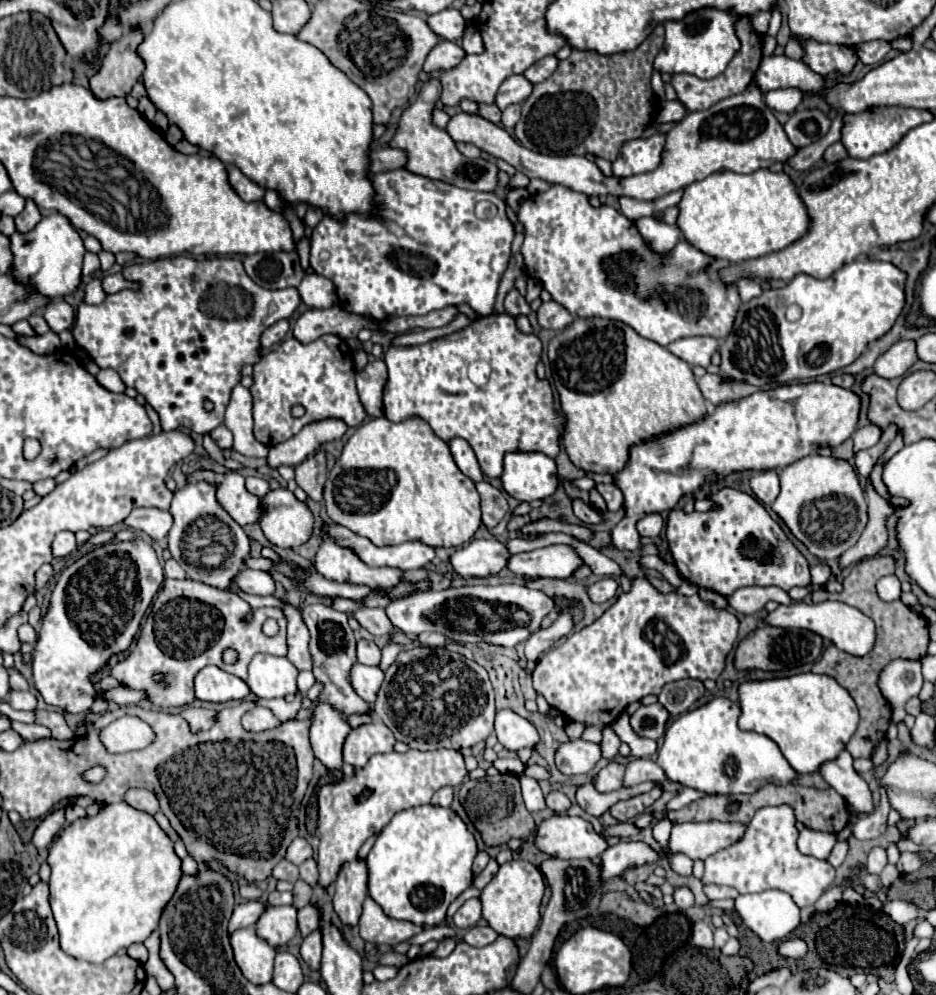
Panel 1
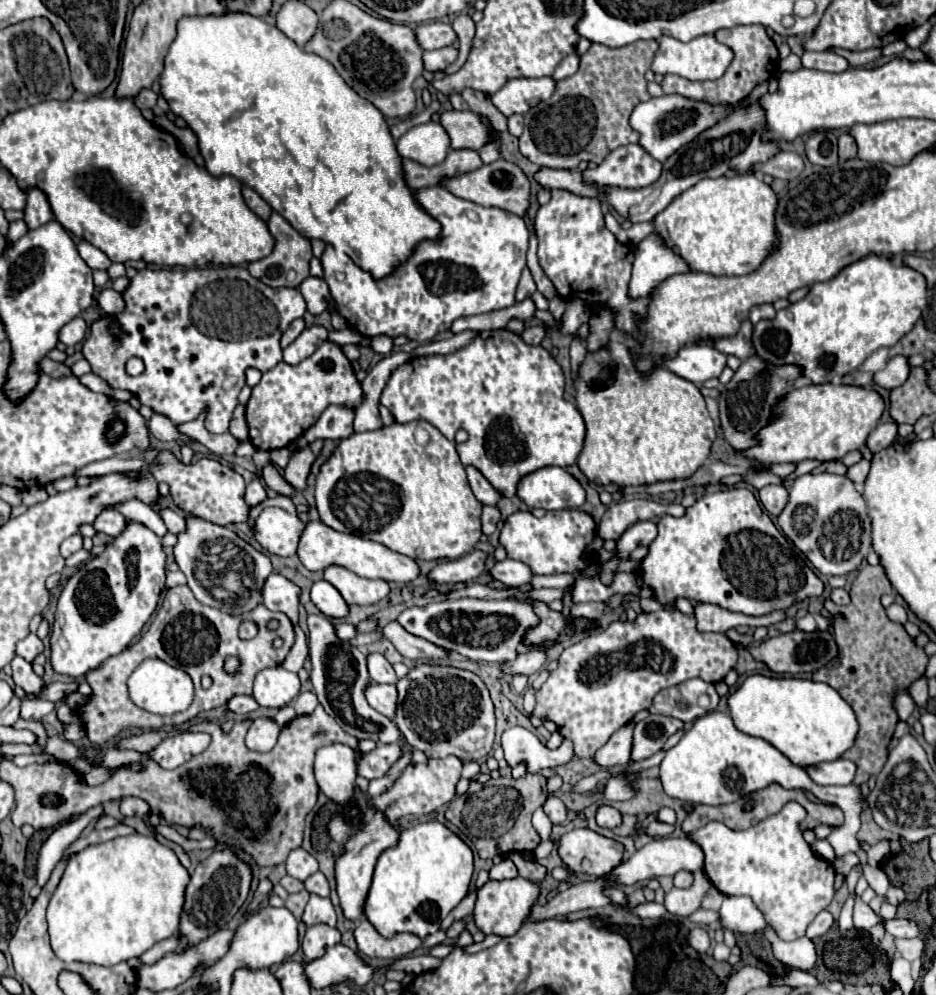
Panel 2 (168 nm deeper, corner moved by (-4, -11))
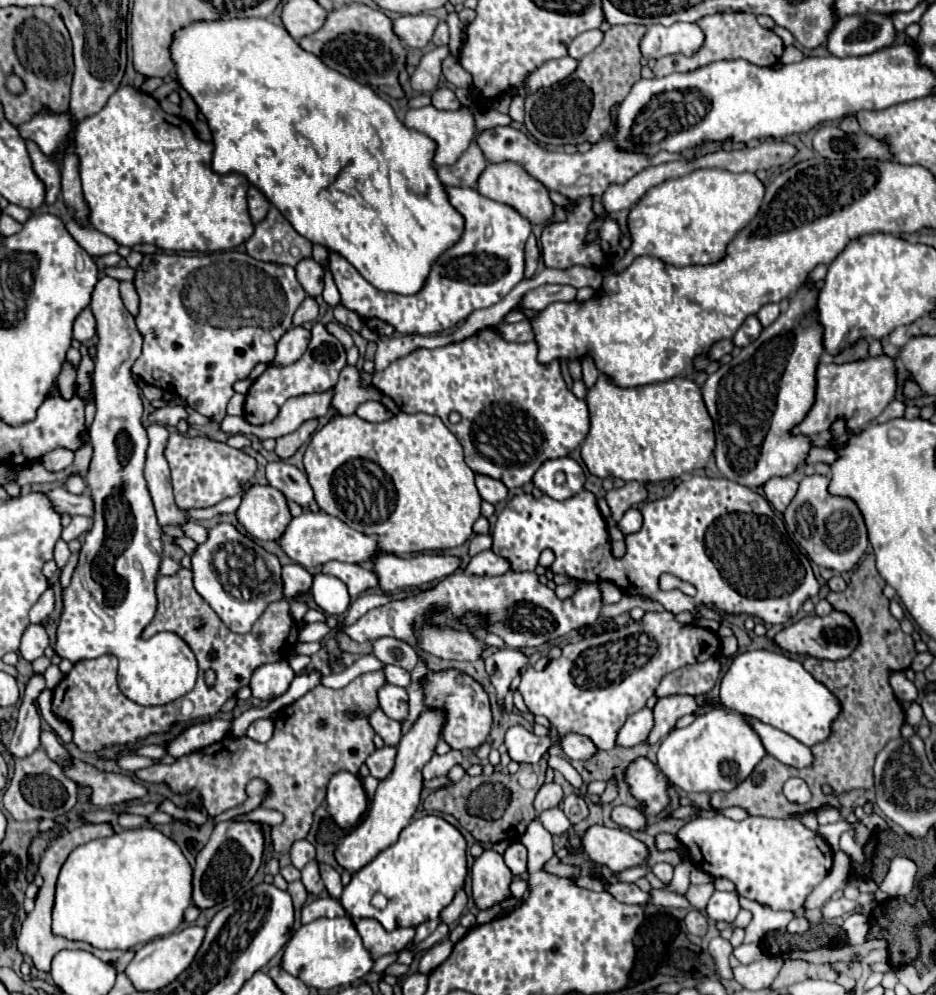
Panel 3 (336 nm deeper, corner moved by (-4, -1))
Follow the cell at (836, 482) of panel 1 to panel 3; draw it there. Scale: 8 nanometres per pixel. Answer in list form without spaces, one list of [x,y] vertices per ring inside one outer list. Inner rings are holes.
[[[818,473],[804,475],[800,479],[798,493],[794,495],[794,499],[784,511],[786,529],[790,531],[792,539],[806,549],[808,557],[816,565],[834,569],[838,573],[852,571],[868,549],[864,517],[852,499],[832,495],[828,491],[828,485],[830,485],[830,477]]]

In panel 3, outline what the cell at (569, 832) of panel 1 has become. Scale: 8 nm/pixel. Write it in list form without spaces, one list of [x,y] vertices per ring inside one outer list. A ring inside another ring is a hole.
[[[588,827],[582,835],[582,847],[590,861],[594,861],[596,865],[604,865],[616,873],[628,867],[636,867],[646,859],[646,845],[618,827]]]

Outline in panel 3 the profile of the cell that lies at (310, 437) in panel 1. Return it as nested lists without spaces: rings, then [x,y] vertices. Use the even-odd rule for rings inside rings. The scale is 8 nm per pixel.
[[[346,365],[344,371],[340,373],[340,381],[334,387],[334,397],[330,407],[338,415],[354,415],[356,407],[364,401],[380,401],[382,393],[376,389],[376,397],[366,397],[366,389],[362,387],[360,371],[356,367]]]

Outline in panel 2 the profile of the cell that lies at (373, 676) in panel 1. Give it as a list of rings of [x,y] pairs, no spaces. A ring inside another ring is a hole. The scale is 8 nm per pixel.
[[[372,683],[366,689],[366,699],[368,703],[382,715],[386,717],[394,717],[396,715],[396,687],[394,685],[380,685],[380,683]]]

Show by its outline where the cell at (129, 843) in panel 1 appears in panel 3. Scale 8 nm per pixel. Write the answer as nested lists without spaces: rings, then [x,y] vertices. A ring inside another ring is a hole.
[[[138,827],[138,829],[124,829],[120,833],[114,833],[110,837],[104,839],[94,839],[90,843],[84,843],[80,847],[76,847],[70,857],[66,859],[66,863],[62,865],[58,883],[56,883],[56,901],[54,901],[54,909],[52,909],[52,933],[70,941],[84,941],[90,943],[96,949],[132,949],[136,945],[144,945],[148,941],[152,941],[154,937],[162,937],[172,933],[180,923],[182,923],[182,915],[184,911],[192,905],[192,867],[188,863],[188,859],[184,857],[184,853],[180,851],[180,847],[166,835],[162,835],[158,829],[152,827]]]

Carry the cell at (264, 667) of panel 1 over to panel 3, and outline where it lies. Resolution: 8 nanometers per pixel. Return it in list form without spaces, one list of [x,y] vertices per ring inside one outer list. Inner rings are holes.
[[[284,659],[274,661],[274,663],[264,663],[252,675],[252,681],[250,681],[252,695],[264,701],[272,701],[290,687],[294,677],[296,673]]]

